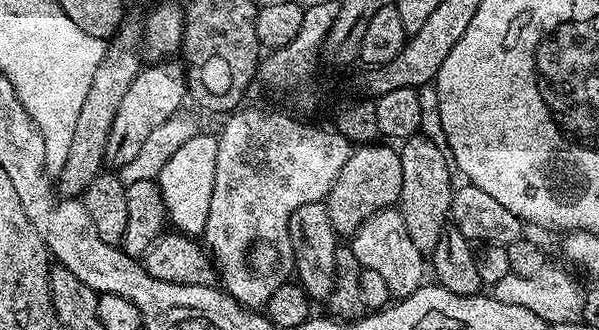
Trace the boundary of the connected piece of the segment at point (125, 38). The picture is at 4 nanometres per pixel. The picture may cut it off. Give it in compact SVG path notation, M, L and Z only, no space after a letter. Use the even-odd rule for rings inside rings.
M122 23L117 29L116 36L108 41L103 62L99 62L95 78L91 78L91 90L87 90L87 98L83 98L83 107L79 109L79 119L75 121L67 162L63 162L63 170L55 177L56 191L62 197L80 197L87 190L89 183L102 175L107 134L111 134L111 122L115 122L115 114L127 94L127 86L135 82L138 72L143 68L142 57L138 55L143 44L143 28L140 23L129 23Z

